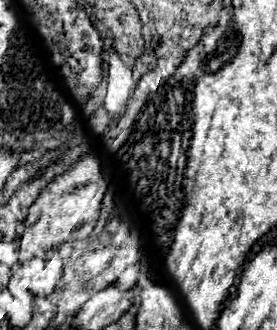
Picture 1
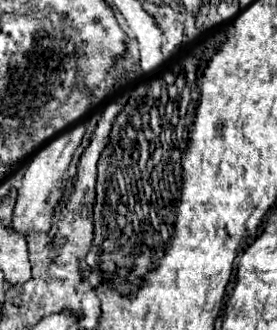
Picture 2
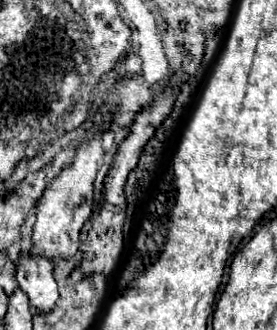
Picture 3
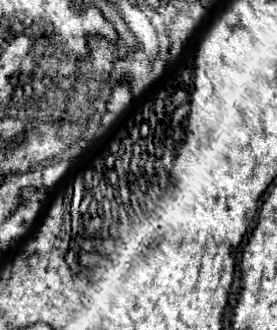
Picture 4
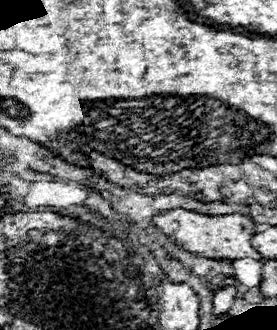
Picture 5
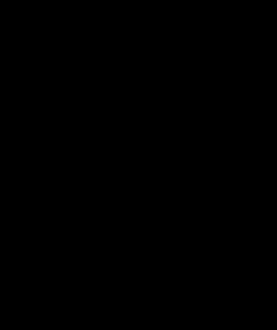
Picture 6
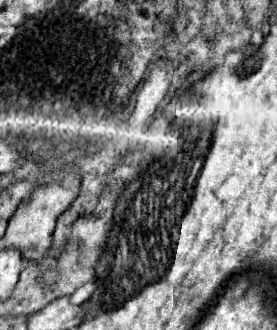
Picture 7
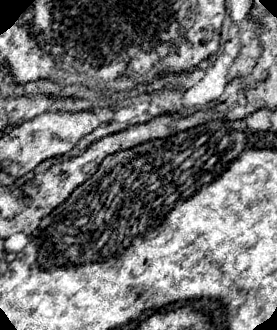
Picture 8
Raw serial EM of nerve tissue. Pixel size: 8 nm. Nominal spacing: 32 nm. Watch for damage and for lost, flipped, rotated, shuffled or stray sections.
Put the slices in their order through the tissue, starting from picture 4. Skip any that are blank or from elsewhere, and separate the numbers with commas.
4, 2, 3, 8, 1, 5, 7

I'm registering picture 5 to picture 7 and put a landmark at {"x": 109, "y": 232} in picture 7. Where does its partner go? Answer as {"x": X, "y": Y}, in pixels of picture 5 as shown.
{"x": 198, "y": 165}

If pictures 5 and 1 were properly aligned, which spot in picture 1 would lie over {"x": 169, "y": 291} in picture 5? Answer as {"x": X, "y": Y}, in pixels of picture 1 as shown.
{"x": 2, "y": 172}

